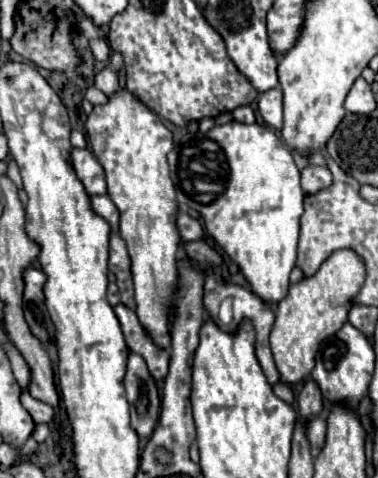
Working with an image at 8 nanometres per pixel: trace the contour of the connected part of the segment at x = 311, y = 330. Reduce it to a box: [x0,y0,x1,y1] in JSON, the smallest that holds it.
[270,250,362,386]

